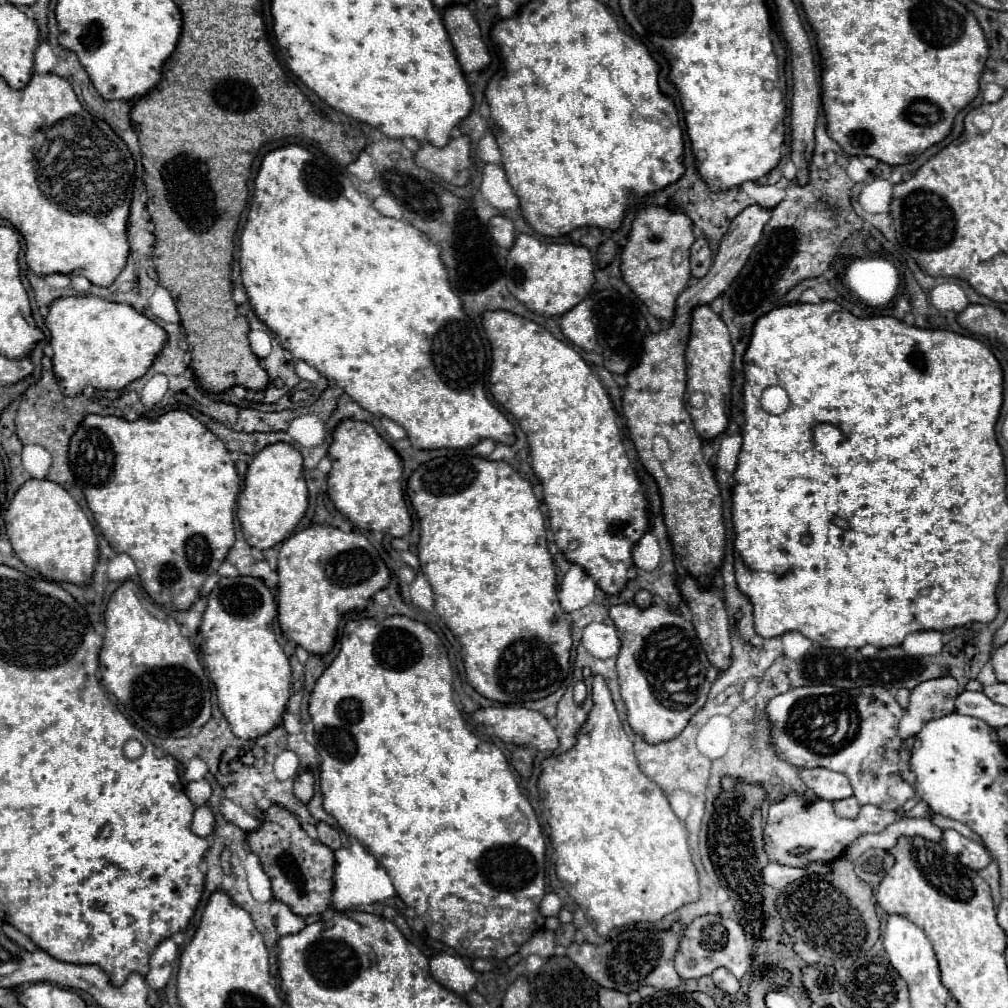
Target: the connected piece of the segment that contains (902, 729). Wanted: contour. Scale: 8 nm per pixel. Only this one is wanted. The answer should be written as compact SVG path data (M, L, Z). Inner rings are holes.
M950 675L942 679L928 679L910 691L910 703L900 719L898 733L902 739L916 735L924 723L954 713L954 699L958 695L958 683Z

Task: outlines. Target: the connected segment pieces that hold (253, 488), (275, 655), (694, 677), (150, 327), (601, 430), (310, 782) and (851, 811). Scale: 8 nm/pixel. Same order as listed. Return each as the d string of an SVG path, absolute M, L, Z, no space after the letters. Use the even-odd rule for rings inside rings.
M272 443L254 455L246 469L244 489L238 495L238 521L250 547L270 549L284 541L308 507L308 489L302 475L302 455L288 443Z
M250 575L220 577L208 595L199 634L205 637L201 657L216 687L218 707L240 739L256 739L282 721L290 697L290 663L270 627L276 599L270 587Z
M634 603L614 605L610 607L610 619L622 641L616 669L630 727L642 733L648 743L674 739L706 703L712 685L708 679L710 661L692 623L660 603L646 609Z
M60 297L52 301L48 309L44 323L50 331L50 347L54 349L54 375L64 395L78 395L84 387L124 389L150 369L166 341L164 329L134 307L102 297Z
M484 311L482 327L492 347L490 393L494 395L496 403L500 403L518 419L520 429L524 429L528 437L532 469L544 487L544 503L548 507L554 543L566 555L566 559L580 565L602 591L612 595L620 593L632 567L630 551L646 531L648 523L648 501L636 471L630 467L630 461L624 453L620 433L626 429L625 420L616 420L604 385L571 344L556 339L538 323L510 311ZM570 543L576 543L576 549L568 549Z
M300 771L298 775L296 775L296 779L294 779L294 795L300 799L300 801L304 801L304 803L308 803L310 801L310 797L312 797L312 791L314 791L314 777L312 777L312 771Z
M846 797L846 799L838 799L832 803L834 811L838 817L856 817L860 811L860 805L854 797Z

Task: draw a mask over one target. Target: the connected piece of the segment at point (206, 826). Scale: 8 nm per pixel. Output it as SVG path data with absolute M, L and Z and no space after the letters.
M198 807L194 811L194 819L192 819L192 833L198 837L208 837L214 829L214 815L210 811L210 807Z

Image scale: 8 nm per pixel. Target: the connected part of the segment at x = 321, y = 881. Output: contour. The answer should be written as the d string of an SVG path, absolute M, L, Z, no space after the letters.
M270 805L270 809L264 811L260 829L248 833L248 845L260 855L262 867L272 879L272 891L278 901L290 905L290 909L302 917L326 911L332 891L334 853L326 845L314 843L290 811Z

